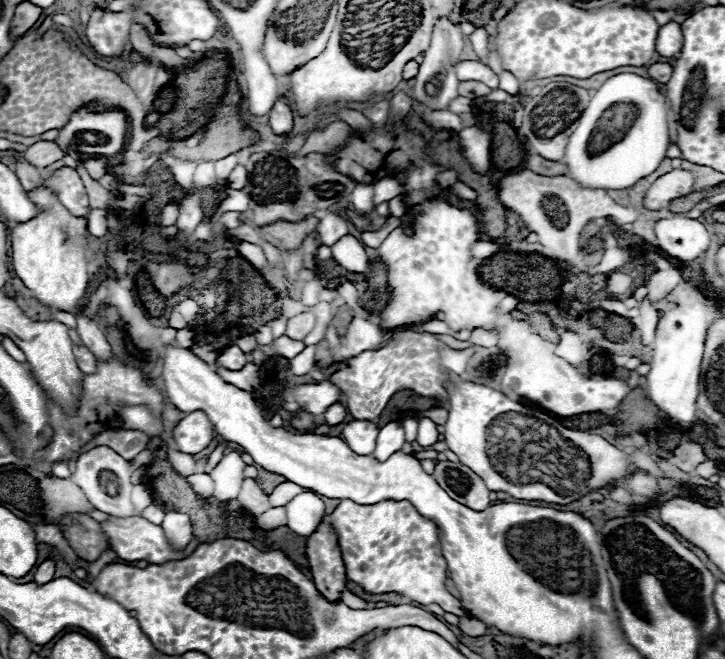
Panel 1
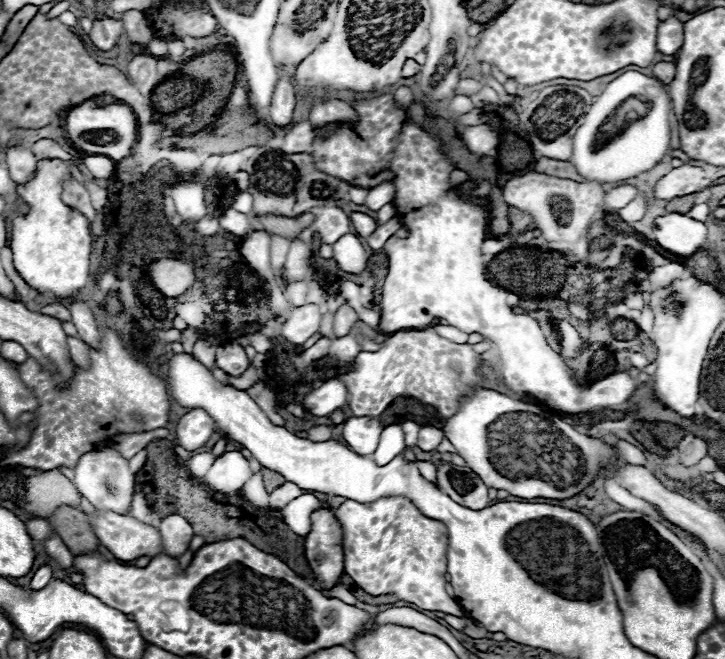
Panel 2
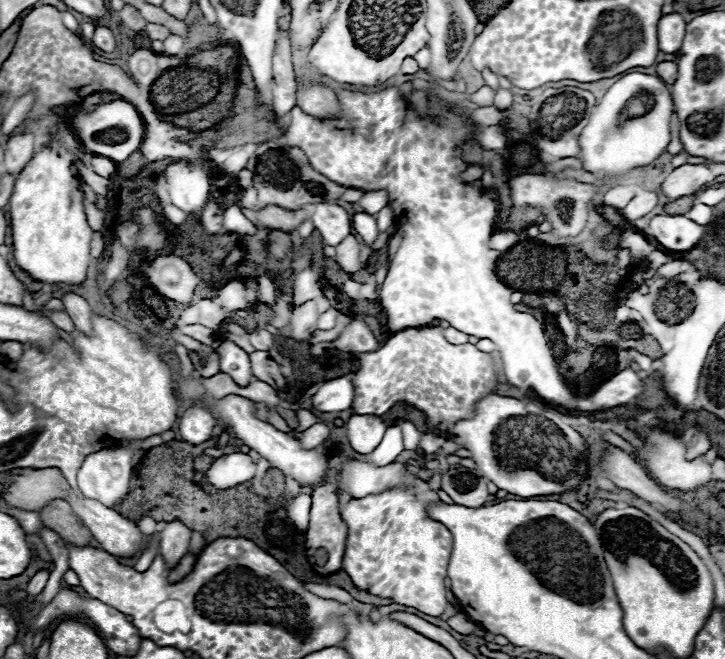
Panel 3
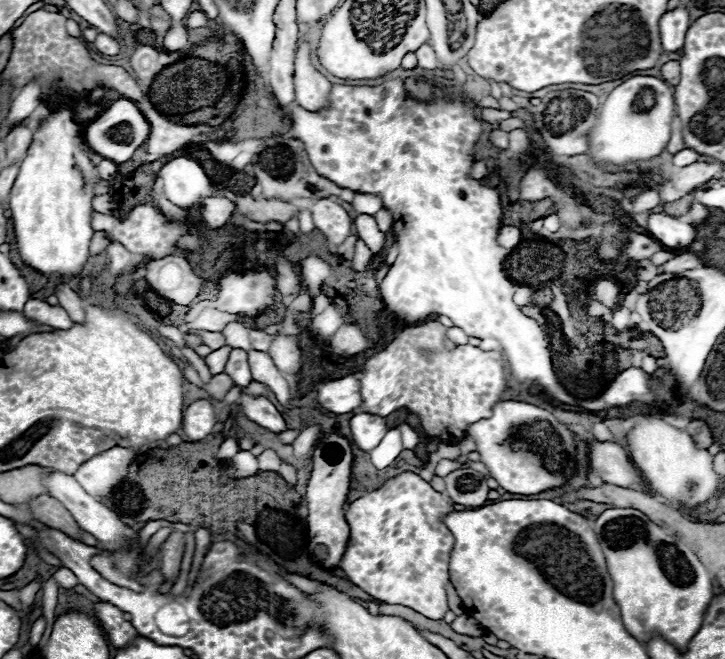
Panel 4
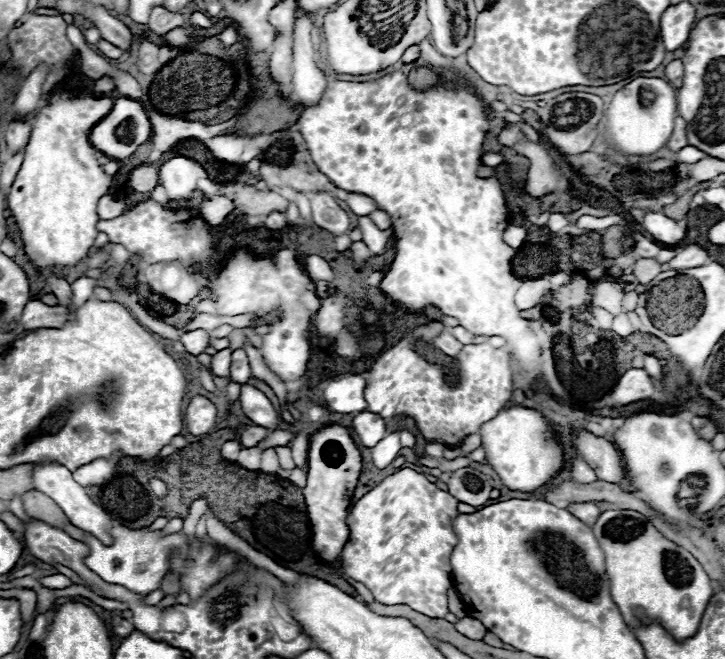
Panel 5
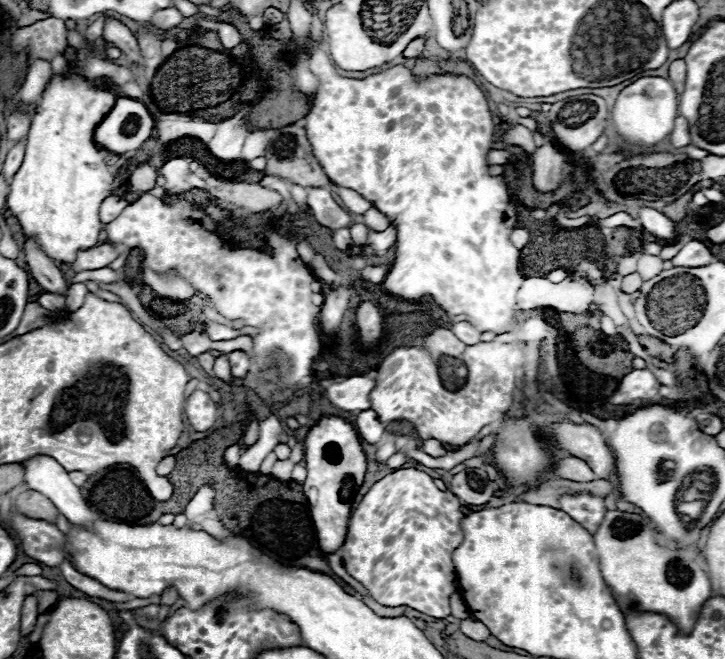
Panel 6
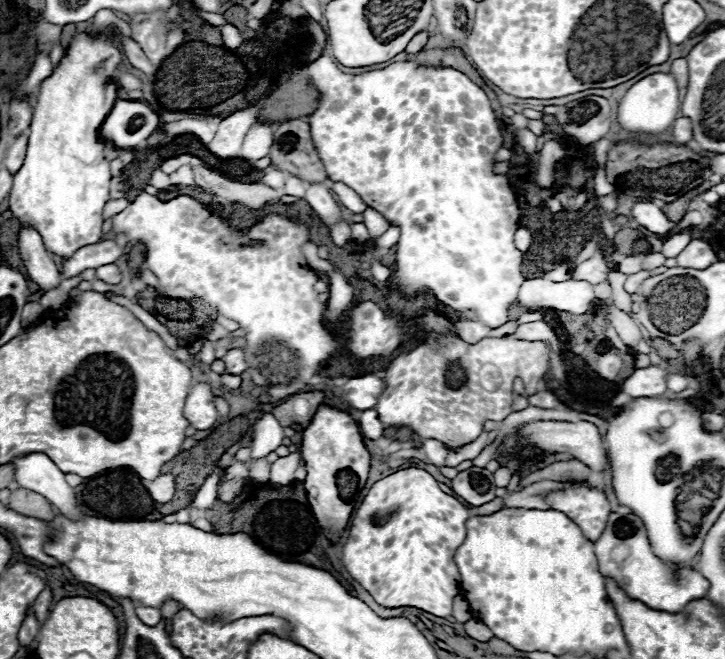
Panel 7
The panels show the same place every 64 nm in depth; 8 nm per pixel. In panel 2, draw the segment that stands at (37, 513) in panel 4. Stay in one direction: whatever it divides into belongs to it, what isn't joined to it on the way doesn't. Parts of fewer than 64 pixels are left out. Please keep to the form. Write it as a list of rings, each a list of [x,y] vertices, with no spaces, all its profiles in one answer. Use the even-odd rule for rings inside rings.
[[[62,506],[52,518],[48,518],[48,522],[54,526],[54,530],[74,556],[98,552],[100,540],[96,538],[94,528],[84,512],[70,506]]]

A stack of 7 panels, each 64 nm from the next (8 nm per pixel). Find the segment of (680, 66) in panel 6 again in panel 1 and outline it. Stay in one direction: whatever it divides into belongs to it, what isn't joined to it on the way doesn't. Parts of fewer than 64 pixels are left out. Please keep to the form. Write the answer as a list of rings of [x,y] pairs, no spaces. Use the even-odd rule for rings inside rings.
[[[656,62],[656,64],[652,64],[652,66],[648,68],[648,74],[650,74],[652,80],[656,80],[656,82],[660,82],[660,84],[666,84],[666,82],[670,80],[670,76],[672,76],[672,66],[670,66],[670,64],[660,64],[660,62]]]

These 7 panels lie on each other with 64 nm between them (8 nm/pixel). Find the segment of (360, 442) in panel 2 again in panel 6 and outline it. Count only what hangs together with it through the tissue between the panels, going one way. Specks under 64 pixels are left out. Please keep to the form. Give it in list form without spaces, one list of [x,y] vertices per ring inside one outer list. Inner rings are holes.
[[[364,410],[364,414],[358,414],[356,418],[356,430],[364,442],[376,444],[384,436],[386,424],[378,420],[378,414],[374,410]]]

